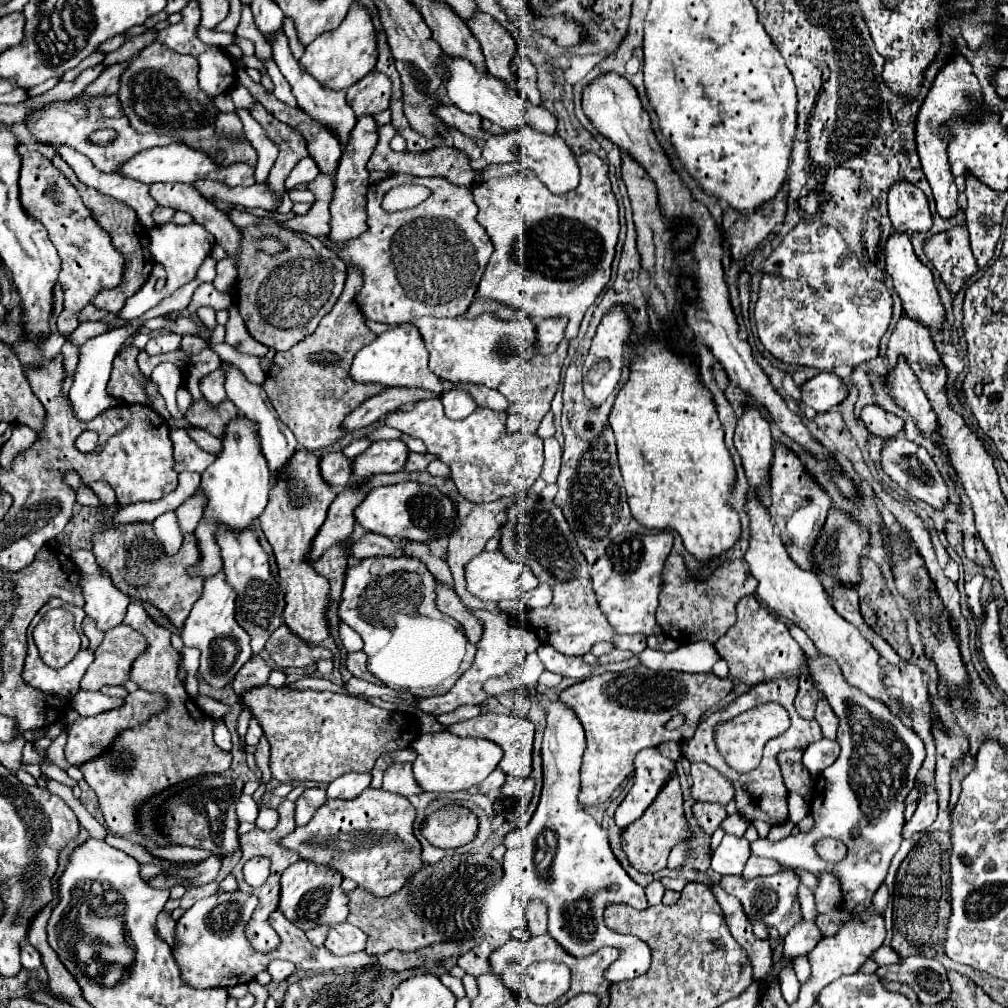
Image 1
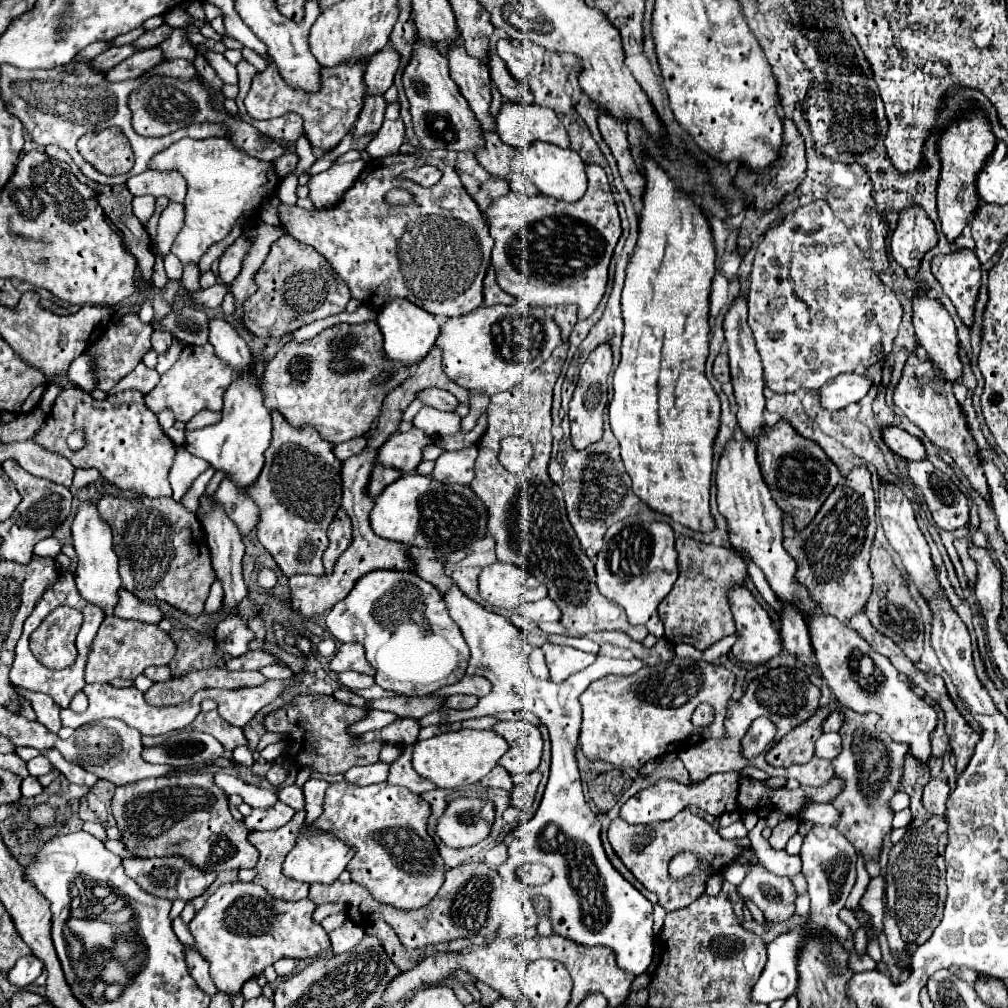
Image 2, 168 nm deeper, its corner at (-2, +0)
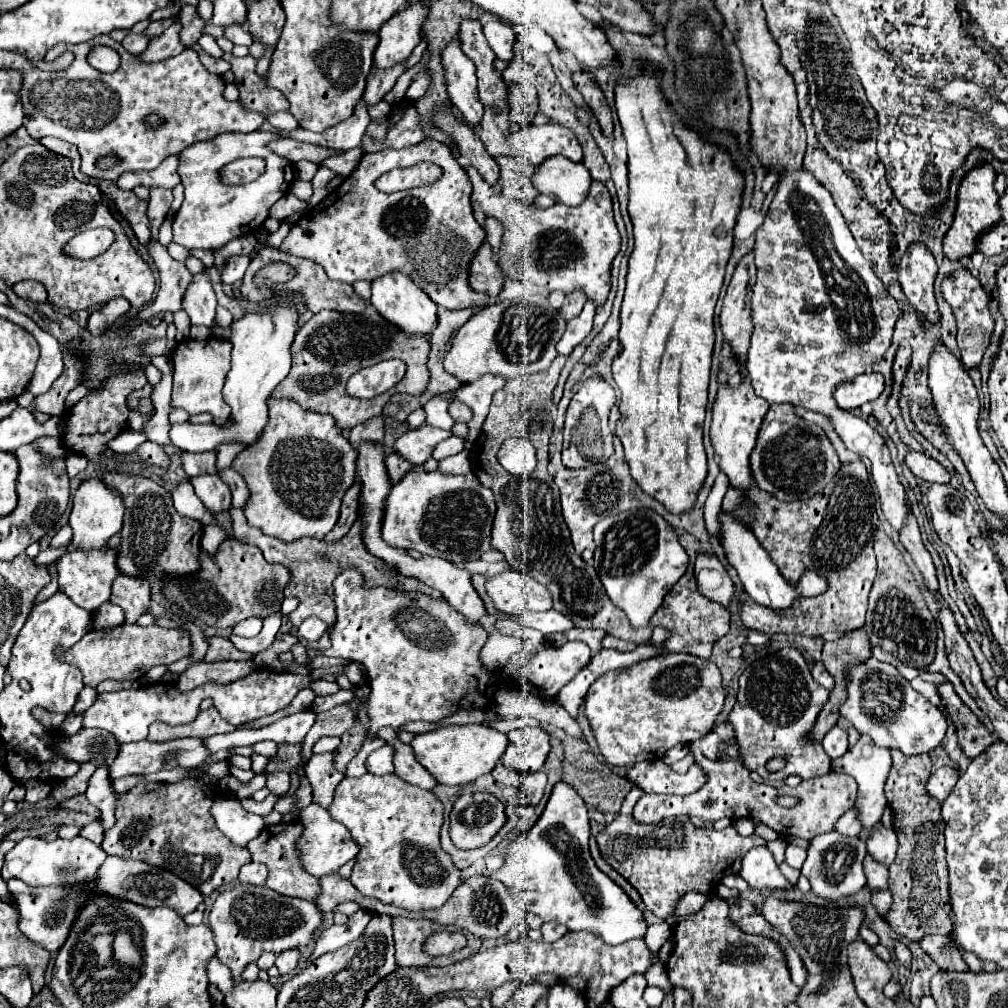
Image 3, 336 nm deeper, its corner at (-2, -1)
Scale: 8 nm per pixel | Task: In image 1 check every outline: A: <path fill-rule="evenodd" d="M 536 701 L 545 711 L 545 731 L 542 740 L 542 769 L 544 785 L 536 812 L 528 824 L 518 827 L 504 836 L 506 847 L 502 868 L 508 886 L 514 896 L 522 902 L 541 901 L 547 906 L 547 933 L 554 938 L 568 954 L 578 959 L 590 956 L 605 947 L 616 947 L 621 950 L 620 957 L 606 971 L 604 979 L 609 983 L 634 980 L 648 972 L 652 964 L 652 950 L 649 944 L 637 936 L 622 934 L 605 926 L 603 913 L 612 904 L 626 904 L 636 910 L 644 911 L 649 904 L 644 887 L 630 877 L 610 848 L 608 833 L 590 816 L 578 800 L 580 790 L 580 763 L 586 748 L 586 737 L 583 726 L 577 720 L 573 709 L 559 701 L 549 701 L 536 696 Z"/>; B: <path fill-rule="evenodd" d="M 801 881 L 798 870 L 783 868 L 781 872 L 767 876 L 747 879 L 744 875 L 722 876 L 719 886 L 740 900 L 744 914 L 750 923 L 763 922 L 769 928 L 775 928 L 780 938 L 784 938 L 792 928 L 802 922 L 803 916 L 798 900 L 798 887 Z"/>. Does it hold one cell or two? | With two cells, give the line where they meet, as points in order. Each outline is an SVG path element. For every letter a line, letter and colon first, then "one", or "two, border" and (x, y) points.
A: one
B: one

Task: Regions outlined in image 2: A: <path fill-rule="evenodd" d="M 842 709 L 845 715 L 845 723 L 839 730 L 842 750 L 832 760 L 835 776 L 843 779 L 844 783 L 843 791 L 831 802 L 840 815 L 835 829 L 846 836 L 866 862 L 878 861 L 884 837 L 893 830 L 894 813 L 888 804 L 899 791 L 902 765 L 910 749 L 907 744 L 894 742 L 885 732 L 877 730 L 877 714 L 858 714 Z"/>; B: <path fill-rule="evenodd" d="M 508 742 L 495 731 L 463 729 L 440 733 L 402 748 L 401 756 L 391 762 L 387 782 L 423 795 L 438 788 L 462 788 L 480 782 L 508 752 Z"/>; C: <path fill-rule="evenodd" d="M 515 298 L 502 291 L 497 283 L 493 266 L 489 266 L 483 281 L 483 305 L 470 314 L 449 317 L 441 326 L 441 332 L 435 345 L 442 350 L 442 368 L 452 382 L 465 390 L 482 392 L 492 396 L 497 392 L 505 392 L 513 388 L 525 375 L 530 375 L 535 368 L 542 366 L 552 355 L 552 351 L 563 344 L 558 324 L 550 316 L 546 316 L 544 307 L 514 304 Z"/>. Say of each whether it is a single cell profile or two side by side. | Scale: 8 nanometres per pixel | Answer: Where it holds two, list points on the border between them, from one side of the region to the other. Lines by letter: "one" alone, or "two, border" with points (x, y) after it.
A: one
B: two, border (413, 745), (410, 758), (413, 769), (437, 786)
C: two, border (513, 303), (498, 303), (483, 305)

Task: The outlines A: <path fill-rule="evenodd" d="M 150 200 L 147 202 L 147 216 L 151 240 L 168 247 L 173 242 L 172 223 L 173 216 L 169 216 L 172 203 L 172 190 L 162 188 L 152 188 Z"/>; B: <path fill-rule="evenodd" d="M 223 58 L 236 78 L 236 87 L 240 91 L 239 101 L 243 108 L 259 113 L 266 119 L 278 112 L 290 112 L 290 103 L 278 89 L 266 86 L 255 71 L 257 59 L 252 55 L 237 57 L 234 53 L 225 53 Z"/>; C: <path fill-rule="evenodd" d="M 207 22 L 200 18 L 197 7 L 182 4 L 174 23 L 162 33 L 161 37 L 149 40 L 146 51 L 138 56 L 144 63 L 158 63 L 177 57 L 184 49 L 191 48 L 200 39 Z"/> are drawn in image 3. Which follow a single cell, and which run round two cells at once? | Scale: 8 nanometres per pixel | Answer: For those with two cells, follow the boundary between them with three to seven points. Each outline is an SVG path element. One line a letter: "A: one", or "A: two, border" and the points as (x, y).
A: two, border (168, 213), (157, 229), (158, 241)
B: one
C: two, border (176, 18), (179, 26), (178, 40), (185, 48)

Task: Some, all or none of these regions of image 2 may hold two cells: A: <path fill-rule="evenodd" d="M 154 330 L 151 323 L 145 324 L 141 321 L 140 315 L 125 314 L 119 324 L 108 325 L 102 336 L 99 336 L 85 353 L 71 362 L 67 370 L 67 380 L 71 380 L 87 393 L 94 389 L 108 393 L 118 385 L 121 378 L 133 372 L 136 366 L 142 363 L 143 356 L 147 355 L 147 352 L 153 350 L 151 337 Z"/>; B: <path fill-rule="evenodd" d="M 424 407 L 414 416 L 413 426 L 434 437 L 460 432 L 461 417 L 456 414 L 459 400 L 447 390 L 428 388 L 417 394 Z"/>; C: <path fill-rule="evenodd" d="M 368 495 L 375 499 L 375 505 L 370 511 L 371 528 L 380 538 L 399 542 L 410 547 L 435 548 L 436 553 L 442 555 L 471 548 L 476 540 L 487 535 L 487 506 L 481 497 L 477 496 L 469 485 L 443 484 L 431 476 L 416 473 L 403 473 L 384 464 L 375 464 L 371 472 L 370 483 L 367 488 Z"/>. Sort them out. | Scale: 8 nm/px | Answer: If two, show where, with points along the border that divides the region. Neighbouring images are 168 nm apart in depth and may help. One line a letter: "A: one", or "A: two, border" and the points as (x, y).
A: two, border (85, 353), (91, 357), (94, 364), (96, 388)
B: two, border (424, 405), (429, 405), (443, 411), (454, 411)
C: two, border (403, 474), (388, 484), (374, 498)

